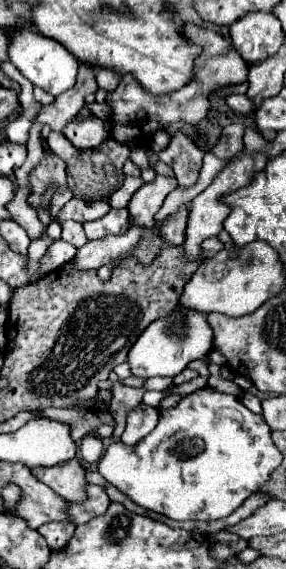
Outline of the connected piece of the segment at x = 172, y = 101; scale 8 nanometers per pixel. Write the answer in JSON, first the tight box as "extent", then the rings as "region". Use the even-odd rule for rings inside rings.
{"extent":[108,22,248,142],"region":[[[184,22],[182,24],[182,32],[184,38],[188,38],[190,44],[196,44],[202,48],[200,56],[194,60],[194,68],[192,68],[192,80],[176,92],[170,94],[150,94],[148,90],[144,90],[144,86],[140,82],[136,82],[136,78],[132,74],[124,74],[120,86],[108,94],[108,104],[112,106],[112,138],[118,142],[128,142],[132,138],[146,138],[156,130],[168,128],[172,122],[188,122],[188,124],[198,124],[210,104],[208,104],[208,94],[216,88],[228,86],[232,82],[246,82],[248,78],[248,64],[240,58],[240,54],[230,46],[230,42],[226,38],[222,38],[218,32],[196,26],[192,22]]]}

